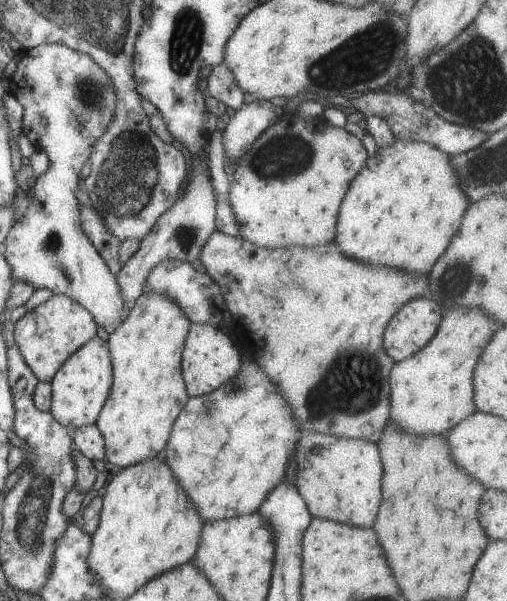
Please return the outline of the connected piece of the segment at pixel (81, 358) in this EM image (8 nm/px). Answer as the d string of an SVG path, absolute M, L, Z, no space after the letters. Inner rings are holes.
M95 336L77 348L51 378L51 403L49 413L56 422L70 432L81 426L94 425L109 395L112 372L106 342Z

